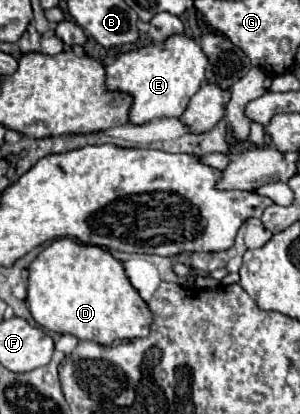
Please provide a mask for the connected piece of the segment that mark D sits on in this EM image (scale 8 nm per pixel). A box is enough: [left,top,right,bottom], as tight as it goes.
[26,238,152,346]

